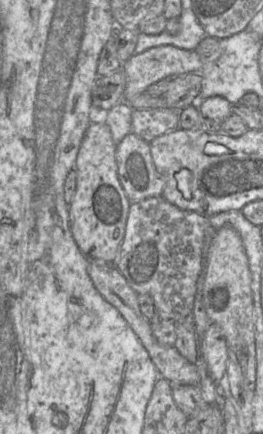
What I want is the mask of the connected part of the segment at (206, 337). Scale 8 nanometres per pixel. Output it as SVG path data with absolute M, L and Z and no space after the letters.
M211 323L200 340L201 355L210 377L219 383L227 368L227 345L221 328Z

